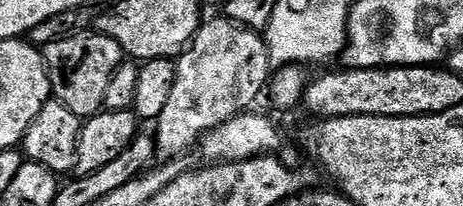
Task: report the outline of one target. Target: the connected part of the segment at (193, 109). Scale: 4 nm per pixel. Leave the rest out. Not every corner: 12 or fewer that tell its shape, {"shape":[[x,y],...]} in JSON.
{"shape":[[207,20],[176,61],[156,153],[178,159],[272,76],[265,36]]}

